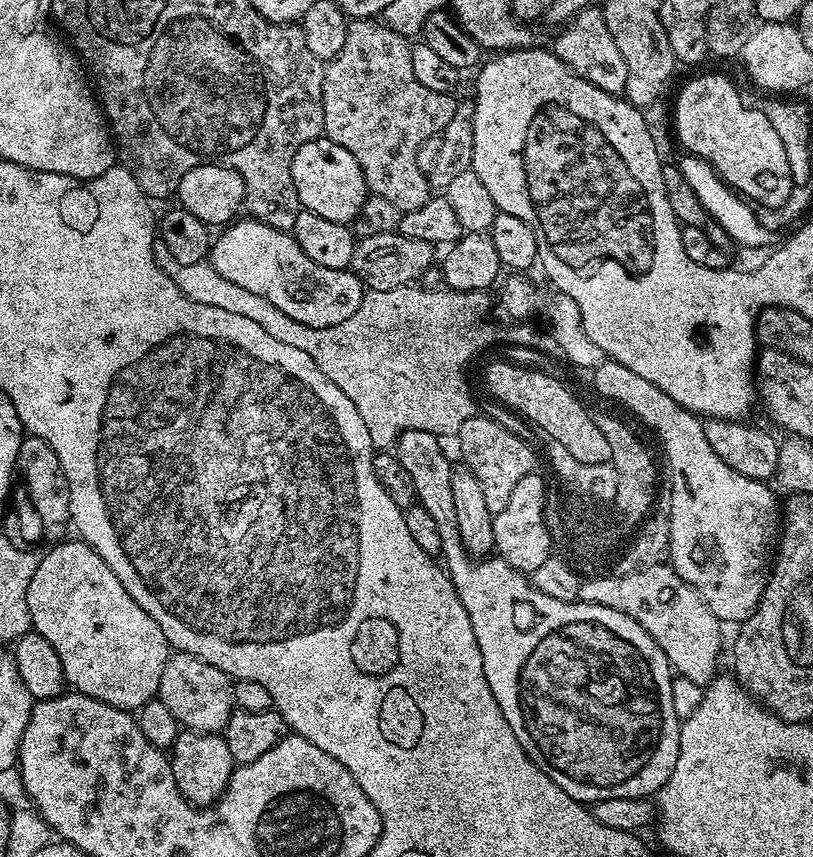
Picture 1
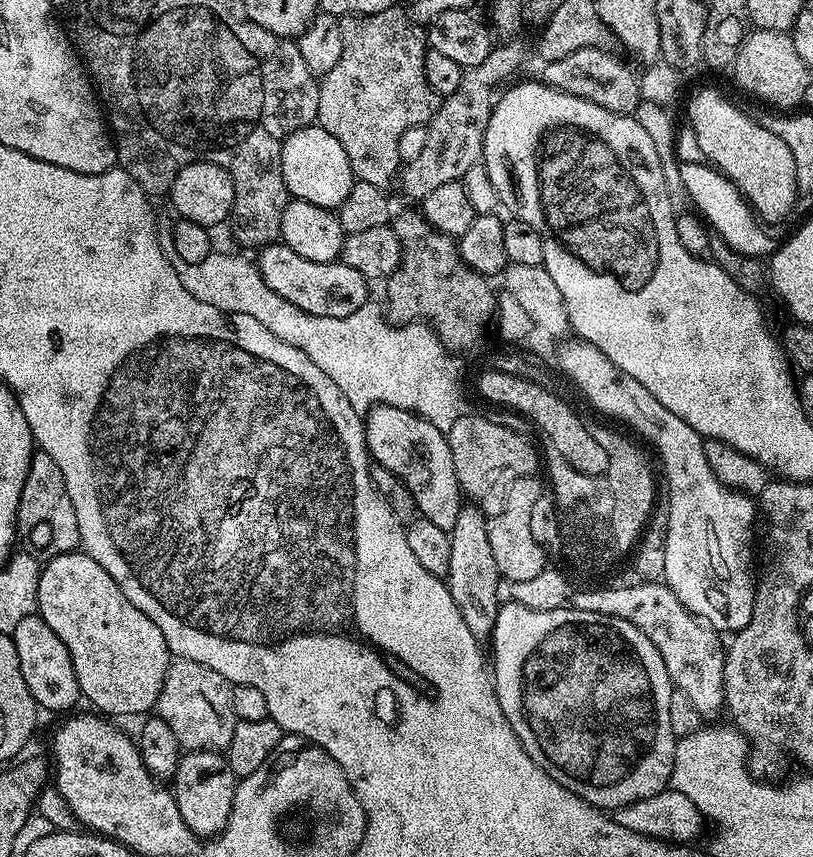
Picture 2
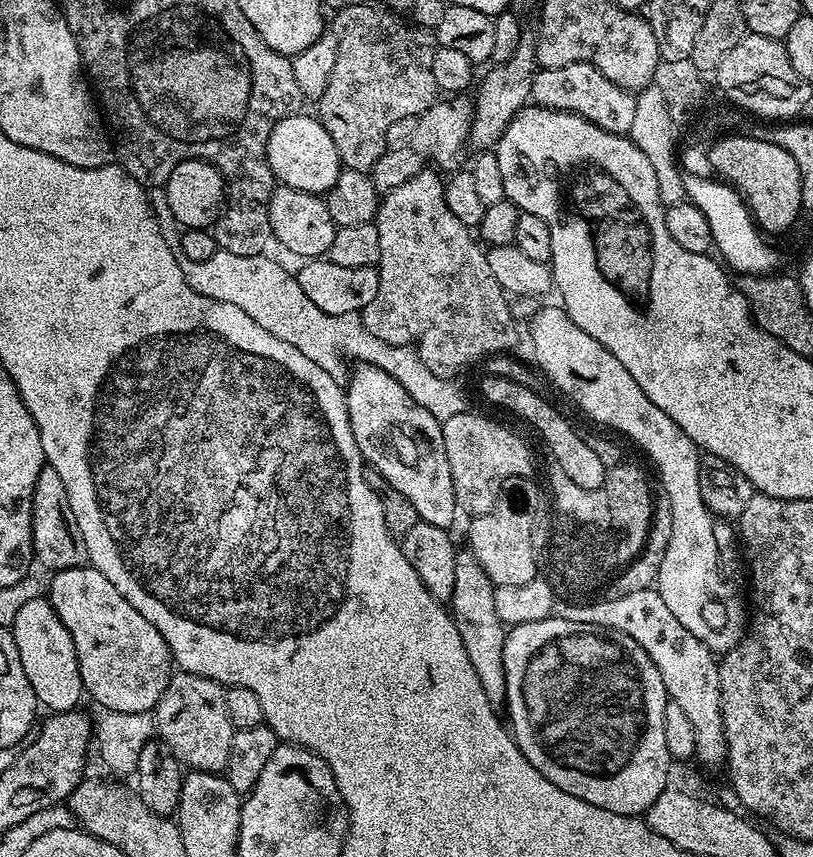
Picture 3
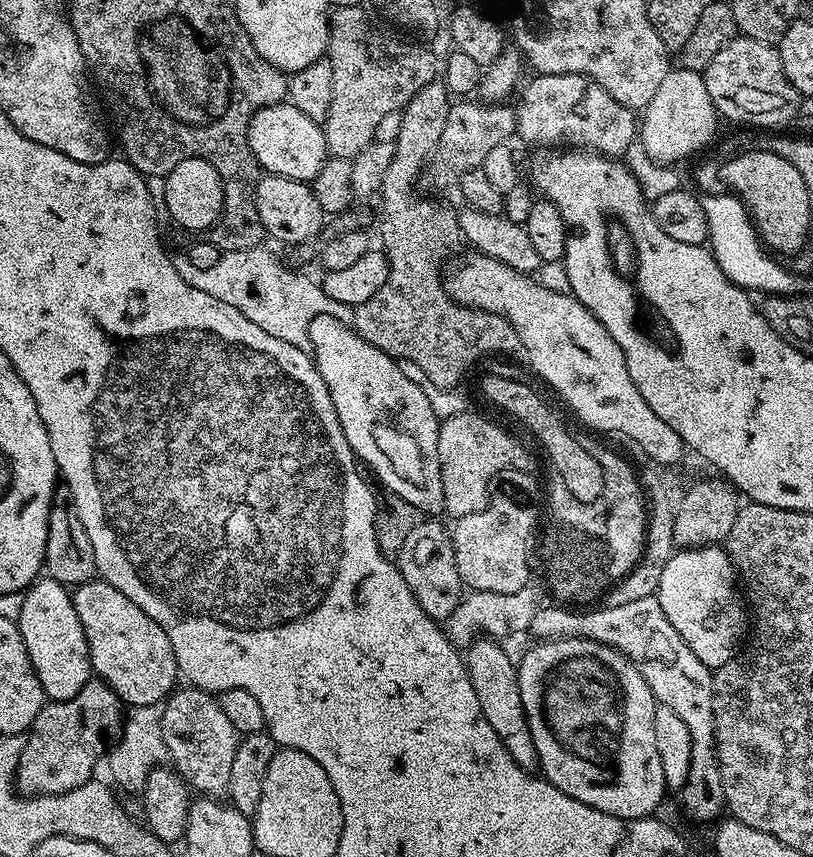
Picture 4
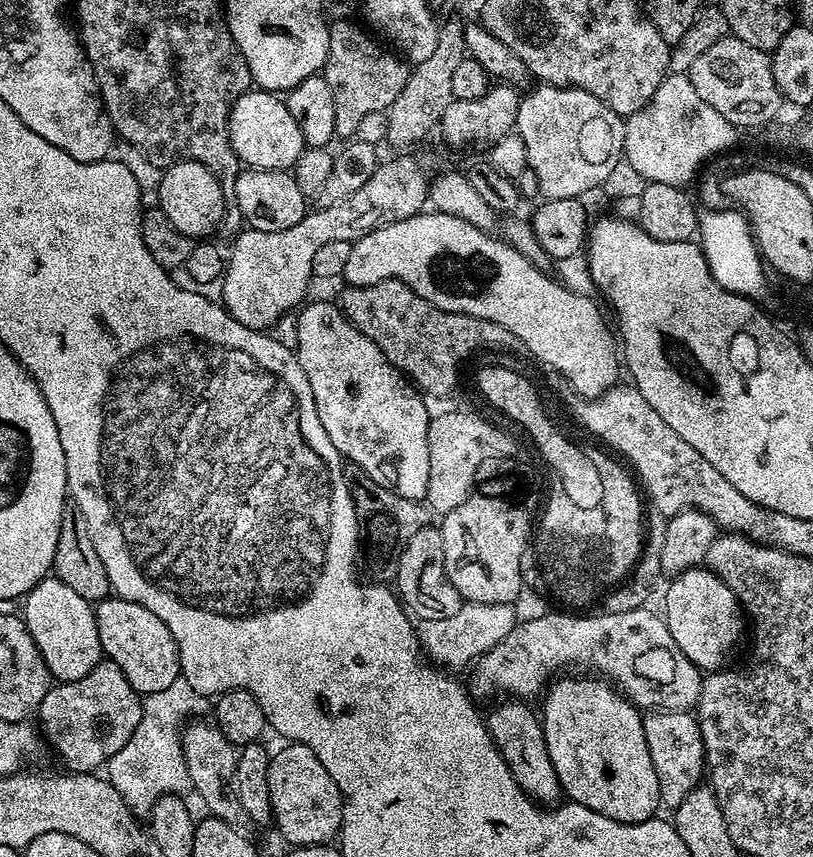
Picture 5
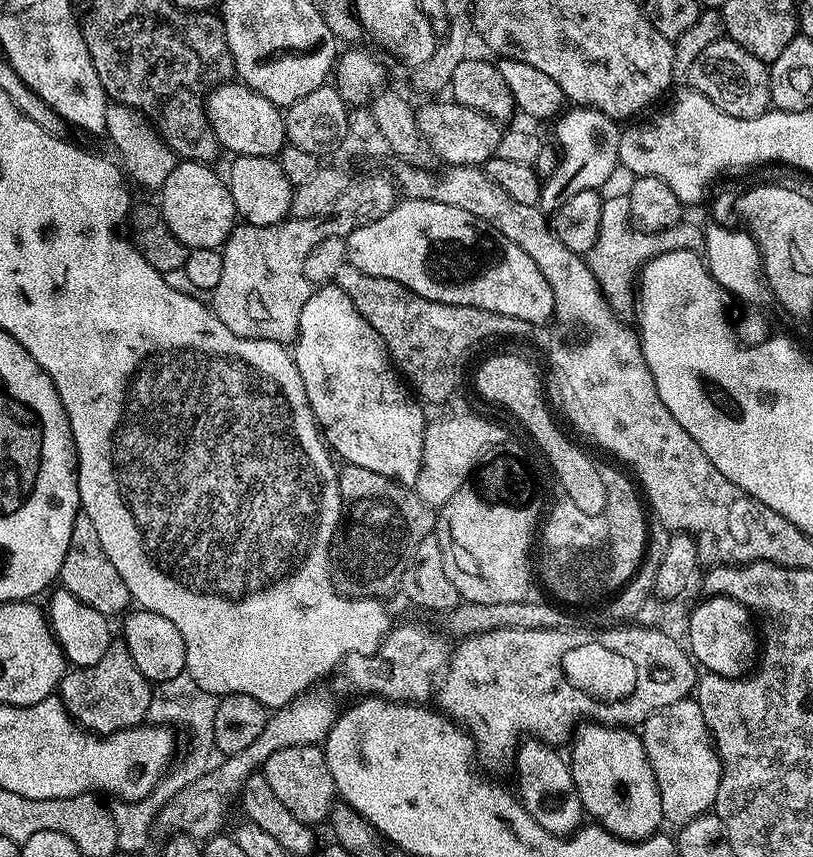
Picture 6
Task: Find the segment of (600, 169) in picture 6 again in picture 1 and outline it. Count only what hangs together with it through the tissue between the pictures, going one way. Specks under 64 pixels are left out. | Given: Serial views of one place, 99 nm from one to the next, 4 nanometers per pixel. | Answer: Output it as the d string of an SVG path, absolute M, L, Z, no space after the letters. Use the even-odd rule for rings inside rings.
M599 7L583 8L576 16L555 33L556 41L550 44L550 51L561 62L566 65L574 74L586 78L598 90L606 90L612 96L620 96L626 86L626 61L622 59L622 53L618 51L618 46L610 35L610 26L606 26L606 18Z

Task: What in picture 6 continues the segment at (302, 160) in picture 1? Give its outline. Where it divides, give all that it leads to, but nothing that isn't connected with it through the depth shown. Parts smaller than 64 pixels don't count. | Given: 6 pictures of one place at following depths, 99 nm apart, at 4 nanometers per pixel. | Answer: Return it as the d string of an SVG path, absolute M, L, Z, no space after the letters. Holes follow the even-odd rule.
M243 82L224 83L217 83L206 97L208 121L213 134L216 135L217 145L223 151L225 148L226 151L232 152L233 157L275 157L286 144L281 109Z

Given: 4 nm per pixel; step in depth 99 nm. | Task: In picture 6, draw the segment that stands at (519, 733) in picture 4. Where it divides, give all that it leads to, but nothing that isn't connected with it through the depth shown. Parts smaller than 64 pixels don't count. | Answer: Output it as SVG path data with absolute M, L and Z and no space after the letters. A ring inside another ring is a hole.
M524 738L519 741L514 752L514 764L516 760L516 784L520 787L518 791L519 799L524 808L538 822L538 826L544 828L545 833L553 836L571 836L577 828L581 827L586 813L584 807L580 805L580 795L572 781L572 770L567 759L559 756L557 749L553 745L545 744L544 741L535 738Z

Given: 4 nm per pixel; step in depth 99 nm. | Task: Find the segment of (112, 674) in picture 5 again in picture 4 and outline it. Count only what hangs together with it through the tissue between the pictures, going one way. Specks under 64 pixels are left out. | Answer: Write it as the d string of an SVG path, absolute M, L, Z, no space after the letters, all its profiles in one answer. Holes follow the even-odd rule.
M93 678L74 698L45 703L28 729L25 749L15 772L15 787L25 796L64 795L93 779L96 763L119 740L125 705L99 678Z

